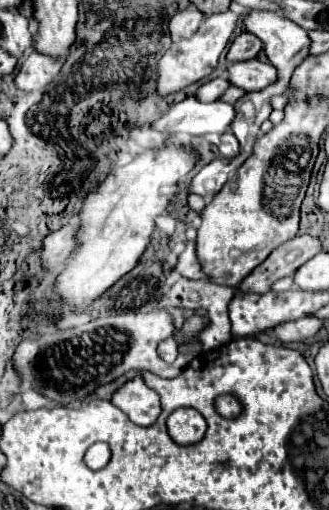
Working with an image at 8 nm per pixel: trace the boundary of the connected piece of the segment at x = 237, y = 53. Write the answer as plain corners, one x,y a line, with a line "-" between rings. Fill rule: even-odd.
242,31
230,45
226,59
228,61
248,61
254,59
260,51
260,39
248,31

